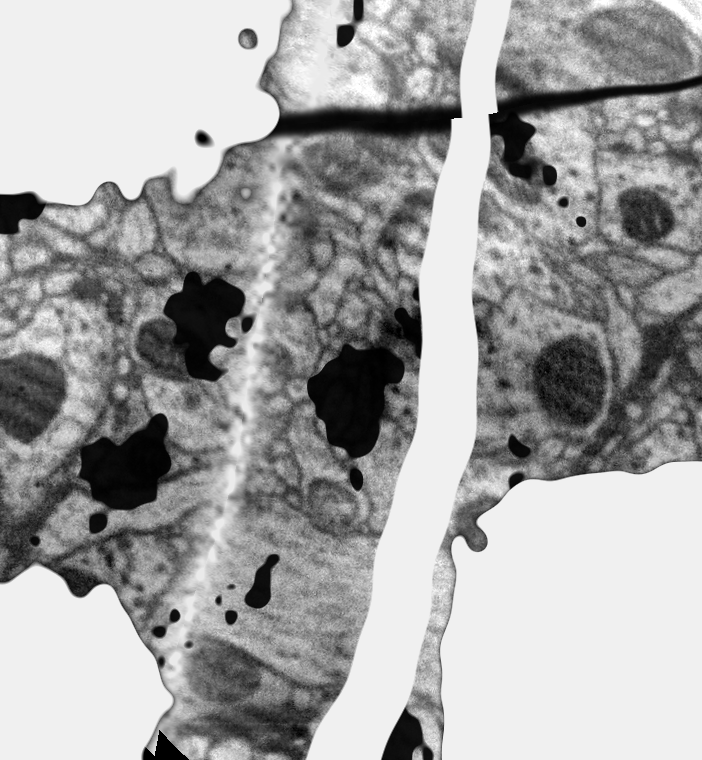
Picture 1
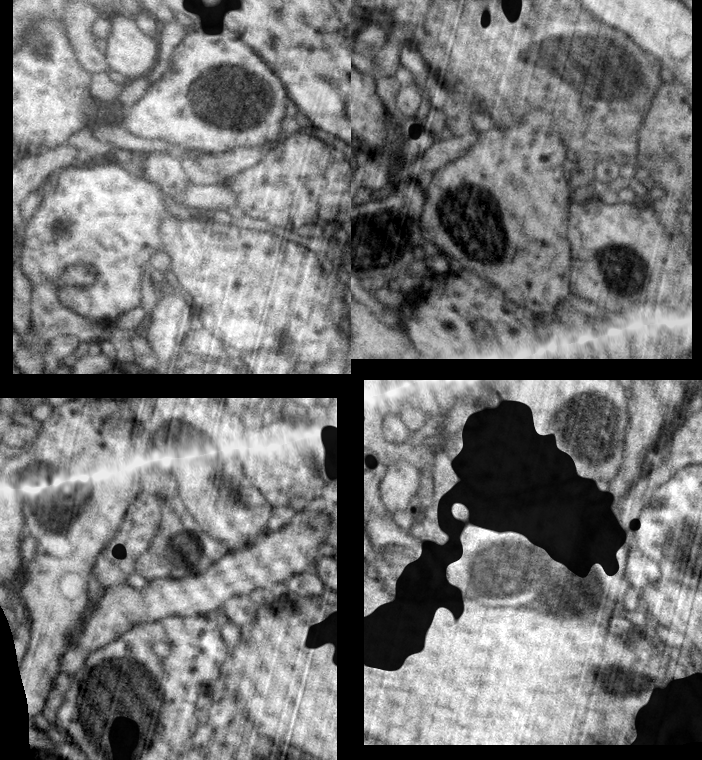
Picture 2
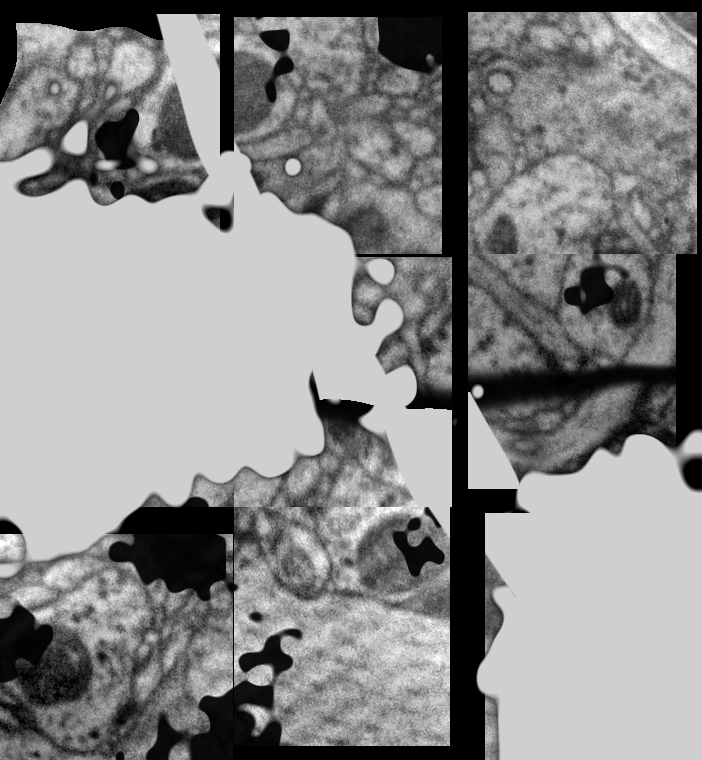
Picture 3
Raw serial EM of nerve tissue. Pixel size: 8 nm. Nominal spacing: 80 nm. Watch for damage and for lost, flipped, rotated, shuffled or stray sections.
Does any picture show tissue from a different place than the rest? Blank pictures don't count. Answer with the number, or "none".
none

